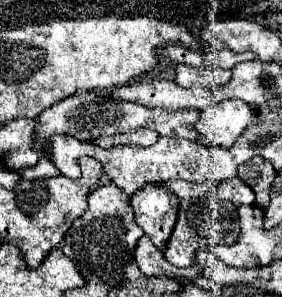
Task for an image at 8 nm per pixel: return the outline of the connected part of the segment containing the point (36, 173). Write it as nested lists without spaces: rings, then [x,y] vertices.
[[[41,159],[37,167],[29,167],[29,171],[19,171],[23,179],[47,179],[57,177],[57,167],[49,159]]]

